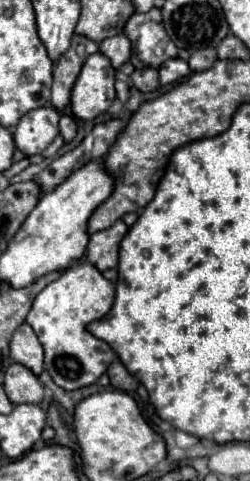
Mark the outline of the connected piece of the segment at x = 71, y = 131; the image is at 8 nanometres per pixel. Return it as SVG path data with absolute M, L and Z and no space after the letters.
M63 114L61 120L59 120L59 130L61 130L61 136L65 142L71 142L75 138L75 132L77 132L77 124L75 124L75 118L73 116L67 116Z

